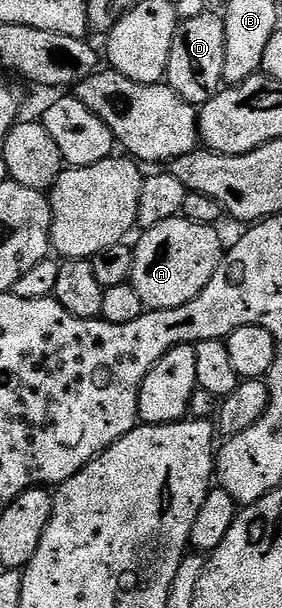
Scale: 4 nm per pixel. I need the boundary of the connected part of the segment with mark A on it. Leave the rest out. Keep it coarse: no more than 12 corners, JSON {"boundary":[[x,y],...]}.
{"boundary":[[177,216],[134,242],[148,310],[190,304],[226,253],[217,227]]}

